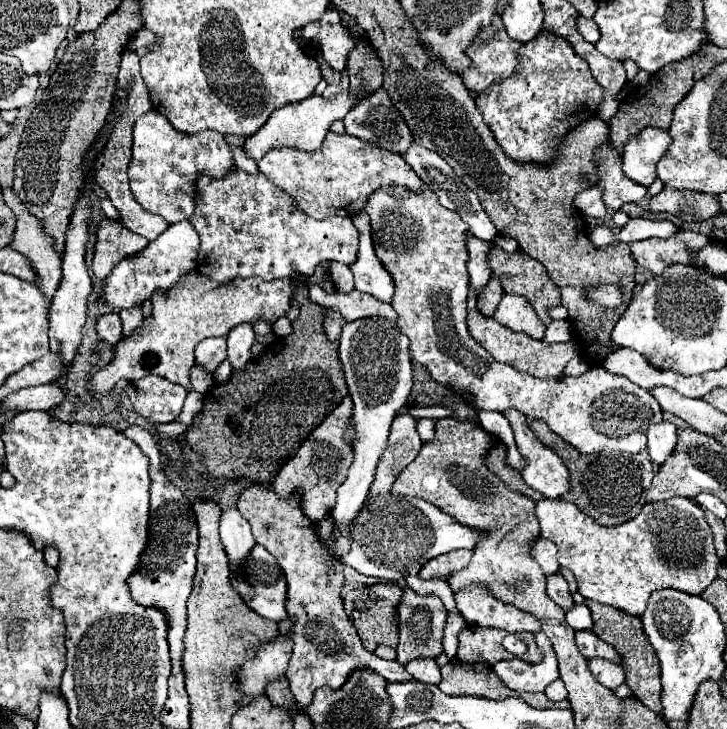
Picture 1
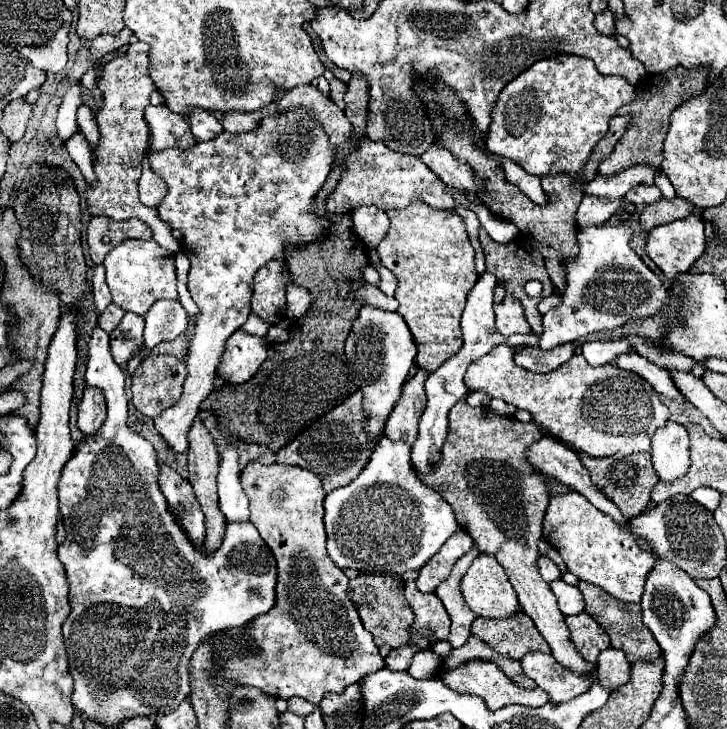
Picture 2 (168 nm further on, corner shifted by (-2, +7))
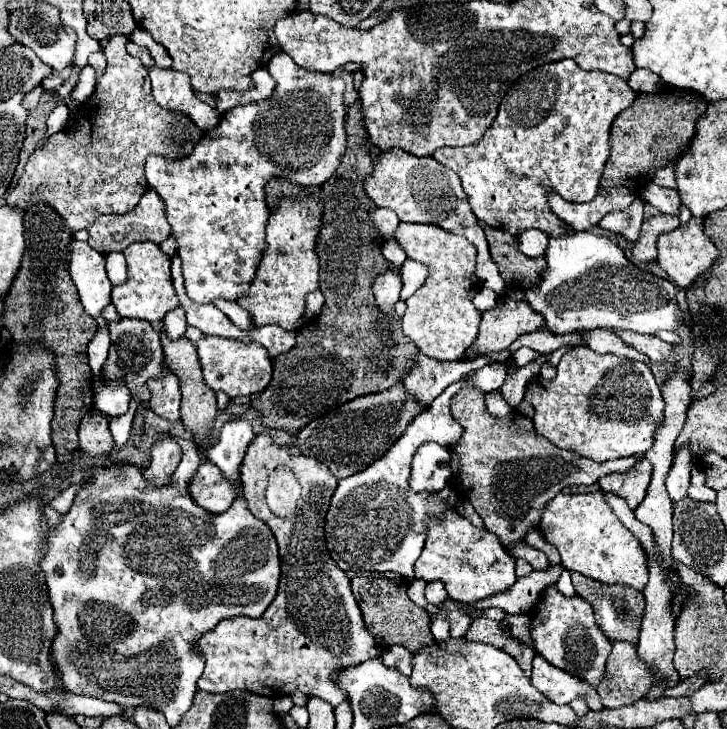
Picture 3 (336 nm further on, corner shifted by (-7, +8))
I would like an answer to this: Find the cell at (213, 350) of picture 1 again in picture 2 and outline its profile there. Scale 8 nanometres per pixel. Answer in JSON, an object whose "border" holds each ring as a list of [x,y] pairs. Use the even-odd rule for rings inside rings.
{"border":[[[296,109],[264,119],[252,133],[232,135],[224,131],[216,139],[196,143],[186,151],[164,149],[148,155],[148,159],[152,169],[168,183],[168,195],[158,205],[158,213],[172,229],[184,233],[182,251],[192,265],[188,273],[188,289],[200,311],[200,315],[196,315],[194,337],[186,361],[188,377],[182,399],[154,419],[154,427],[168,441],[170,449],[174,453],[184,453],[188,449],[188,431],[200,411],[200,403],[214,391],[216,363],[220,363],[220,355],[224,355],[226,341],[246,323],[251,313],[254,273],[268,261],[280,261],[286,267],[286,251],[290,247],[306,247],[328,235],[328,231],[324,231],[324,219],[316,219],[308,207],[312,207],[312,199],[316,199],[332,169],[334,153],[322,127],[310,119],[304,109]]]}

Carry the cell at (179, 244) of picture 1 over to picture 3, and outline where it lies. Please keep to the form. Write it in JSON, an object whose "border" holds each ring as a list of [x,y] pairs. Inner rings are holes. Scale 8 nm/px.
{"border":[[[135,242],[123,254],[127,258],[129,278],[125,284],[113,286],[111,302],[115,304],[121,318],[139,318],[139,320],[147,320],[151,324],[161,322],[167,312],[171,312],[179,306],[179,300],[175,296],[173,282],[171,282],[169,256],[165,256],[159,250],[159,246],[153,242]]]}

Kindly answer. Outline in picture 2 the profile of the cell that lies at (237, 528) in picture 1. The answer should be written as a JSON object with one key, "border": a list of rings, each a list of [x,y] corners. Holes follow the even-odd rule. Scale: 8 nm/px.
{"border":[[[228,447],[220,455],[220,471],[218,471],[218,497],[220,497],[220,511],[224,513],[226,521],[230,523],[244,523],[250,517],[248,511],[248,497],[240,485],[240,471],[238,471],[238,453],[236,447]]]}

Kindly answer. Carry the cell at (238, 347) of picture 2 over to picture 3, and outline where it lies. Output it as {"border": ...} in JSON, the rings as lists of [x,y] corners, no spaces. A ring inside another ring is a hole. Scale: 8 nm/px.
{"border":[[[201,336],[197,340],[197,352],[199,352],[199,362],[203,368],[203,378],[205,384],[213,390],[213,392],[225,392],[229,398],[237,398],[237,396],[253,396],[261,390],[265,390],[265,386],[271,380],[271,360],[267,356],[267,350],[257,344],[243,344],[239,340],[229,340],[229,338],[221,338],[221,336]]]}

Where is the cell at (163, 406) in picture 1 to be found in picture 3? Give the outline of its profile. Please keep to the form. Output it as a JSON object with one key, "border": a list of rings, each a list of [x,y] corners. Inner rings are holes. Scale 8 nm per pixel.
{"border":[[[165,368],[163,376],[149,380],[149,390],[151,390],[149,408],[161,418],[179,420],[181,390],[179,390],[177,376],[169,368]]]}

